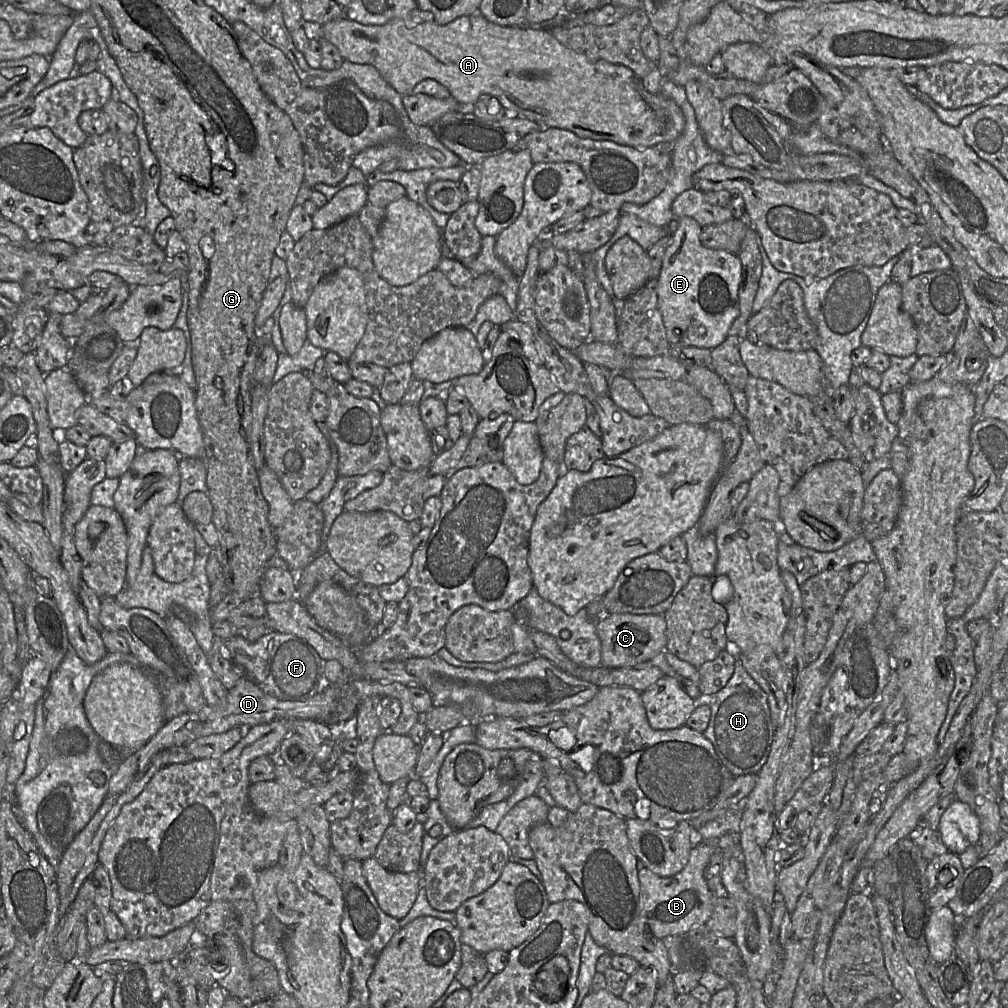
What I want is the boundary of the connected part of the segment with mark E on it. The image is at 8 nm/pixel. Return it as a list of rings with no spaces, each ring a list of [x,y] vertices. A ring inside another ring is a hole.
[[[679,218],[679,227],[671,234],[657,278],[658,309],[666,329],[666,338],[671,345],[691,345],[712,350],[729,335],[732,323],[739,315],[738,290],[742,266],[736,254],[704,247],[700,241],[701,231],[702,226],[694,218]]]

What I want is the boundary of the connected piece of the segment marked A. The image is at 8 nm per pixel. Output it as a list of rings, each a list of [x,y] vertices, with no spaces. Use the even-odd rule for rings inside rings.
[[[476,12],[460,16],[446,25],[432,21],[408,26],[399,18],[383,25],[364,25],[341,17],[309,30],[312,35],[335,45],[344,60],[373,65],[402,96],[412,94],[416,84],[430,78],[445,86],[459,103],[475,104],[481,95],[489,95],[510,115],[526,118],[542,127],[565,129],[581,138],[609,140],[635,148],[672,144],[684,129],[684,115],[672,99],[661,93],[648,92],[641,78],[624,65],[588,60],[561,44],[548,28],[500,26],[487,20],[481,12]]]

